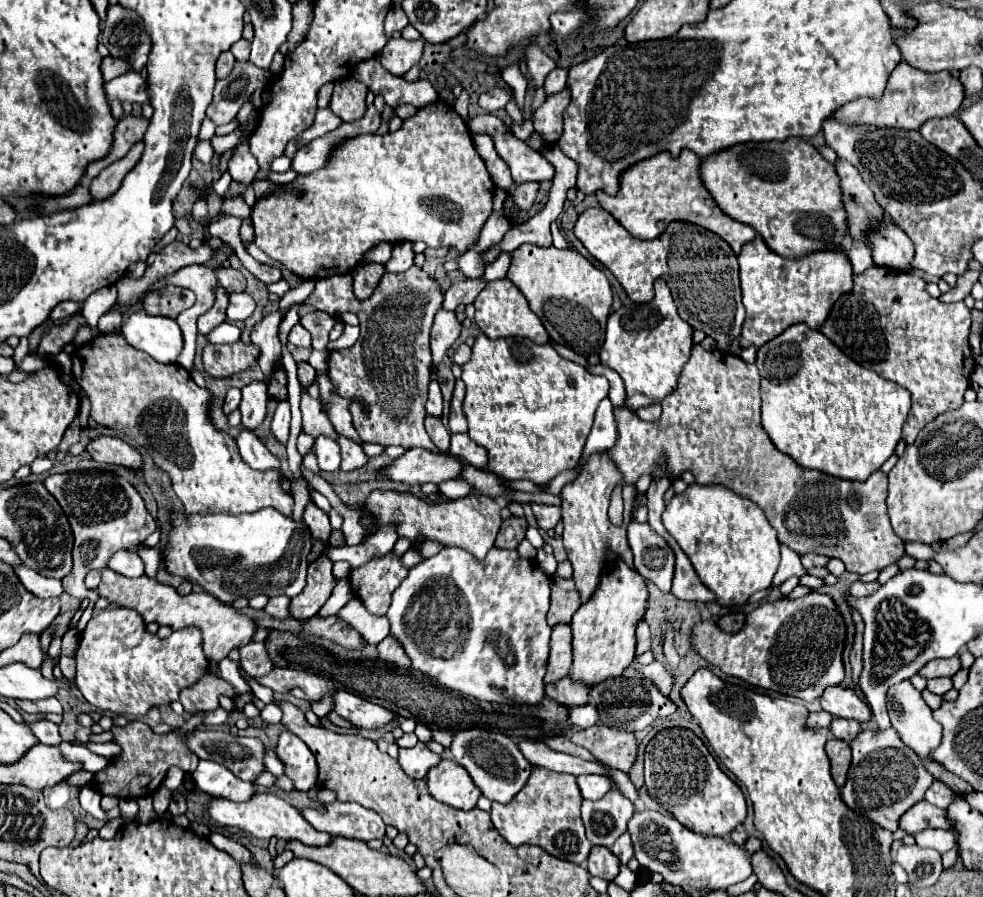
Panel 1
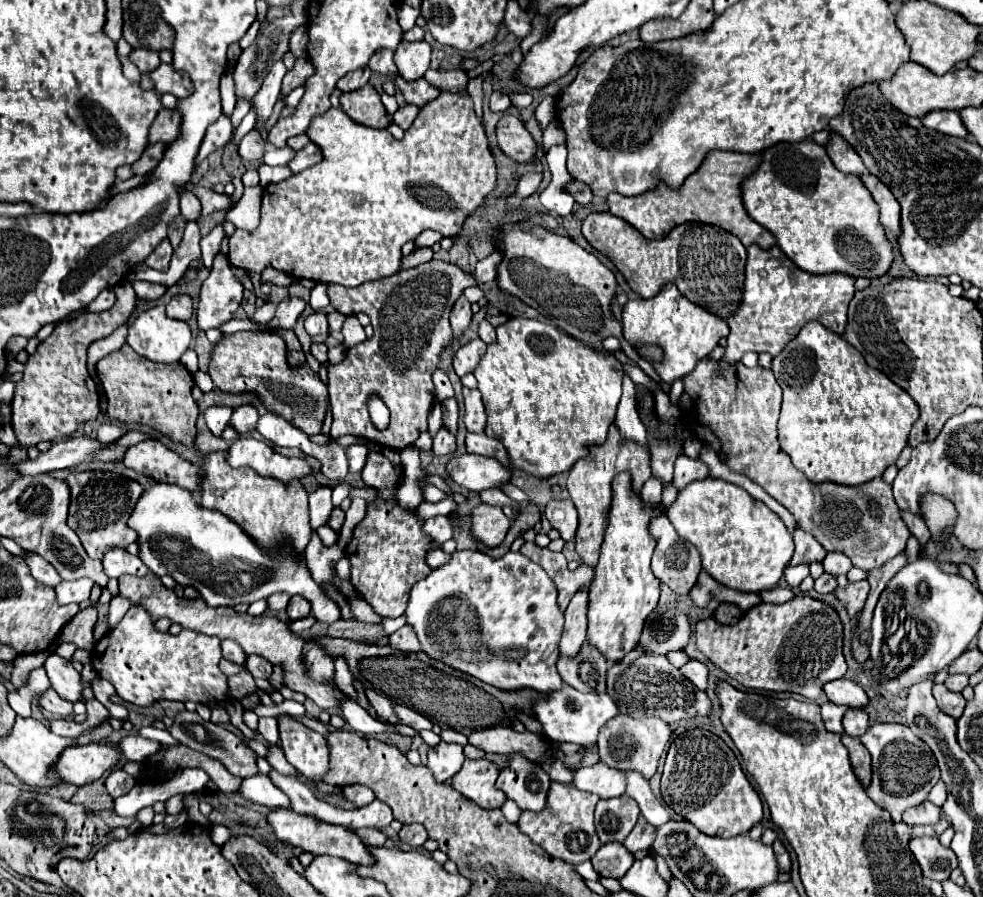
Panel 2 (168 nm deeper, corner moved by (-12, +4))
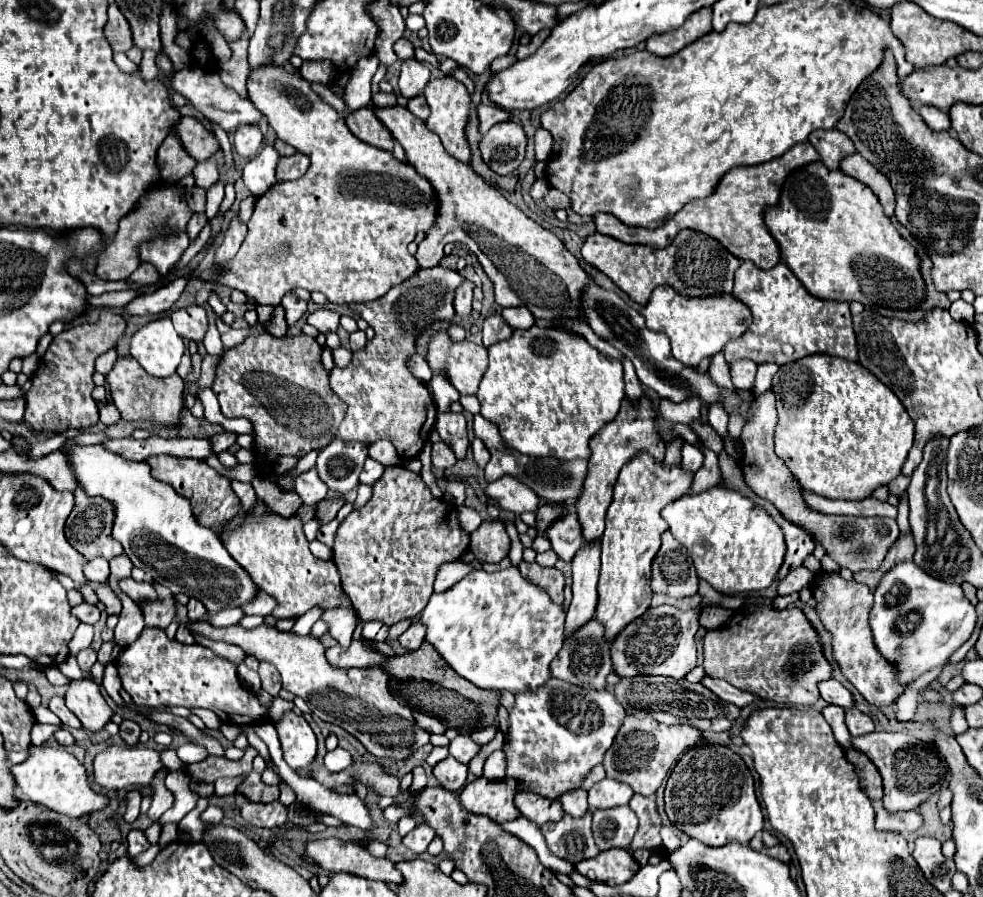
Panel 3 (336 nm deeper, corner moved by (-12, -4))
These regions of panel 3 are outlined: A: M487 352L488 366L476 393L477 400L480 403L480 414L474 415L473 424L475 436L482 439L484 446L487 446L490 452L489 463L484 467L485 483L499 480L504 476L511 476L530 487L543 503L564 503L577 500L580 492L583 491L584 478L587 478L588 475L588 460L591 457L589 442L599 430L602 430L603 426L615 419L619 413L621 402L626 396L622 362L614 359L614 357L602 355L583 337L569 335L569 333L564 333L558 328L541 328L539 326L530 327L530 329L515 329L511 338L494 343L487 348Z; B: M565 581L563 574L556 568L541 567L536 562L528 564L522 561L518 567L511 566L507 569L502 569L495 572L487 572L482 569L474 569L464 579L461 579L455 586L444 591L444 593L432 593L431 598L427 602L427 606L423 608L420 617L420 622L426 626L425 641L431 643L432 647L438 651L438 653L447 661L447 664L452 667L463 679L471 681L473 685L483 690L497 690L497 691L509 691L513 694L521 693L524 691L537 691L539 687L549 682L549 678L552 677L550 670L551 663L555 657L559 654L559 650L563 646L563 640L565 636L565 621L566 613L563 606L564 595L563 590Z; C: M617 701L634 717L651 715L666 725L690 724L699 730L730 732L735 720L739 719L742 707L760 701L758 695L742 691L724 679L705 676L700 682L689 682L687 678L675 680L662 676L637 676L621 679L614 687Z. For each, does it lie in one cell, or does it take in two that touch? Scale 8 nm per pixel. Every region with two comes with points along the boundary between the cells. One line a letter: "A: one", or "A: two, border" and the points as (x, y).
A: two, border (480, 414), (497, 427), (499, 437), (510, 449), (532, 457), (587, 460)
B: two, border (518, 567), (518, 570), (525, 578), (537, 584), (554, 603), (560, 606)
C: two, border (700, 682), (722, 700), (730, 702), (739, 708)

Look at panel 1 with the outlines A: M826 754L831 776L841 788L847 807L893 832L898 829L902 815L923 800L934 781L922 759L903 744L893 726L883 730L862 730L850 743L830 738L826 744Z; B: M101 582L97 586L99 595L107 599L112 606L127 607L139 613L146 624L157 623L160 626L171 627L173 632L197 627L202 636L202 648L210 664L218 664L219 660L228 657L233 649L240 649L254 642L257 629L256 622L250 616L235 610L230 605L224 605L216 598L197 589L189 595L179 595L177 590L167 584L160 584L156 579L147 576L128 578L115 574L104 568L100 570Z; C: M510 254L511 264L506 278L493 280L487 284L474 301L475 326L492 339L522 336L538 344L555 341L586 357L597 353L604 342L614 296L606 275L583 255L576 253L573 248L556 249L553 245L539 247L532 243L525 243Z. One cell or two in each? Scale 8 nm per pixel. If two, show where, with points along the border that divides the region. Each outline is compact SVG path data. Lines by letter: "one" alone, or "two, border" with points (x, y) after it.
A: two, border (849, 743), (851, 761), (841, 788)
B: one
C: two, border (506, 278), (523, 295), (529, 309), (538, 318), (550, 340)

